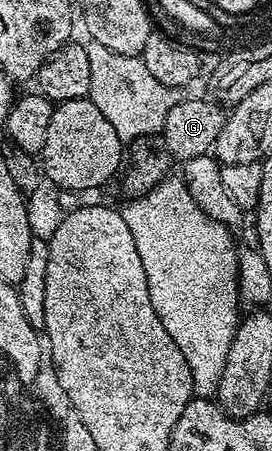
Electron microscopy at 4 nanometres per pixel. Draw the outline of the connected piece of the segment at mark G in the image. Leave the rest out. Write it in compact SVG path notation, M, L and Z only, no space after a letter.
M190 97L187 99L179 99L175 106L168 112L167 119L163 124L160 132L162 138L162 149L166 153L157 153L152 146L149 145L150 141L146 139L139 139L133 142L132 148L128 153L128 165L130 161L130 170L126 173L126 178L122 181L122 189L127 193L127 198L133 199L142 196L143 193L152 191L161 181L167 180L170 169L170 157L175 157L178 163L185 163L188 159L193 157L205 157L213 150L216 143L216 135L220 135L220 131L224 131L224 123L226 122L228 113L223 106L219 105L213 99L205 101L202 97Z

